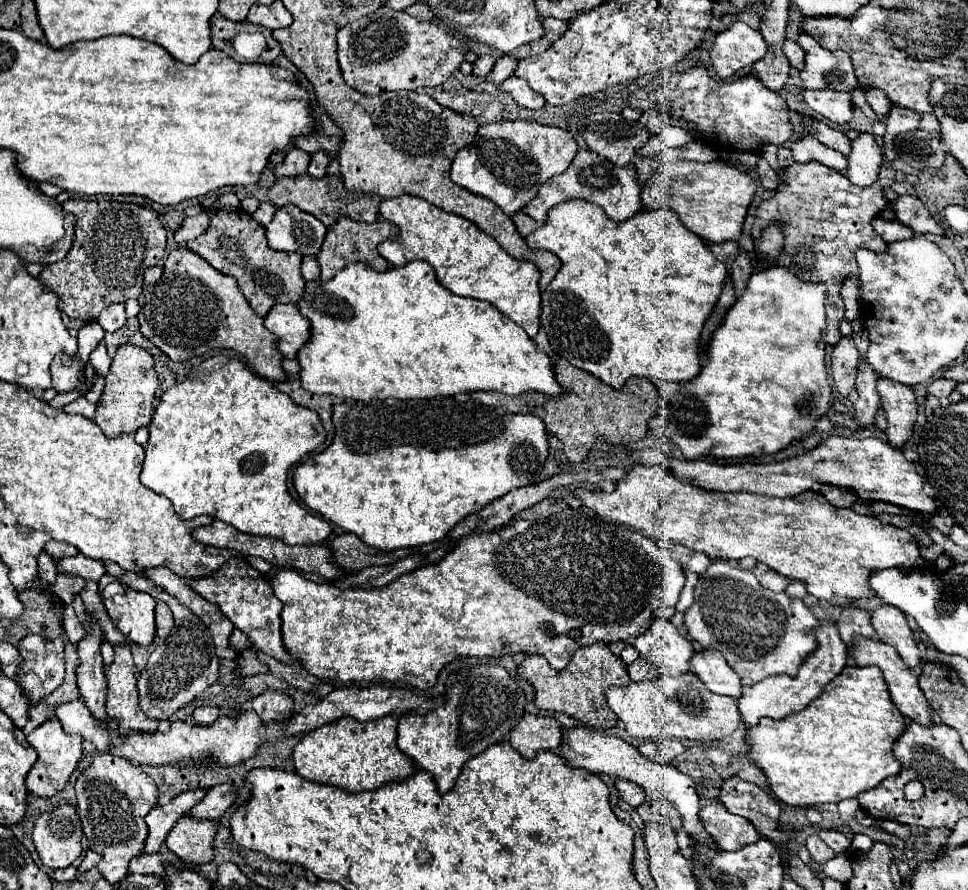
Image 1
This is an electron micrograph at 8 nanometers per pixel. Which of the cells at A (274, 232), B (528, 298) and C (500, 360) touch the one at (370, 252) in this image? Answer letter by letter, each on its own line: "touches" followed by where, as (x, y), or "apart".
A: touches (323, 241)
B: touches (386, 239)
C: touches (356, 263)

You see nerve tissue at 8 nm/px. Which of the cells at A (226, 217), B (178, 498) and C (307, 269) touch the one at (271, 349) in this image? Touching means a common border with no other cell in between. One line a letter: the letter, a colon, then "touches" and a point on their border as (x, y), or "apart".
A: touches (230, 276)
B: touches (253, 369)
C: apart

